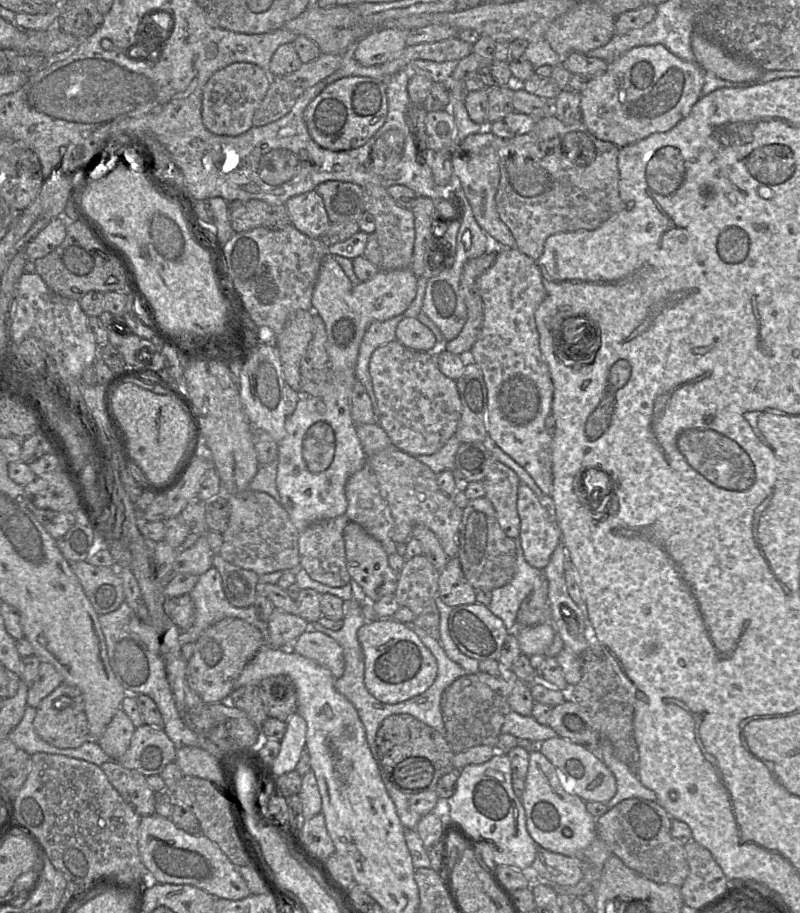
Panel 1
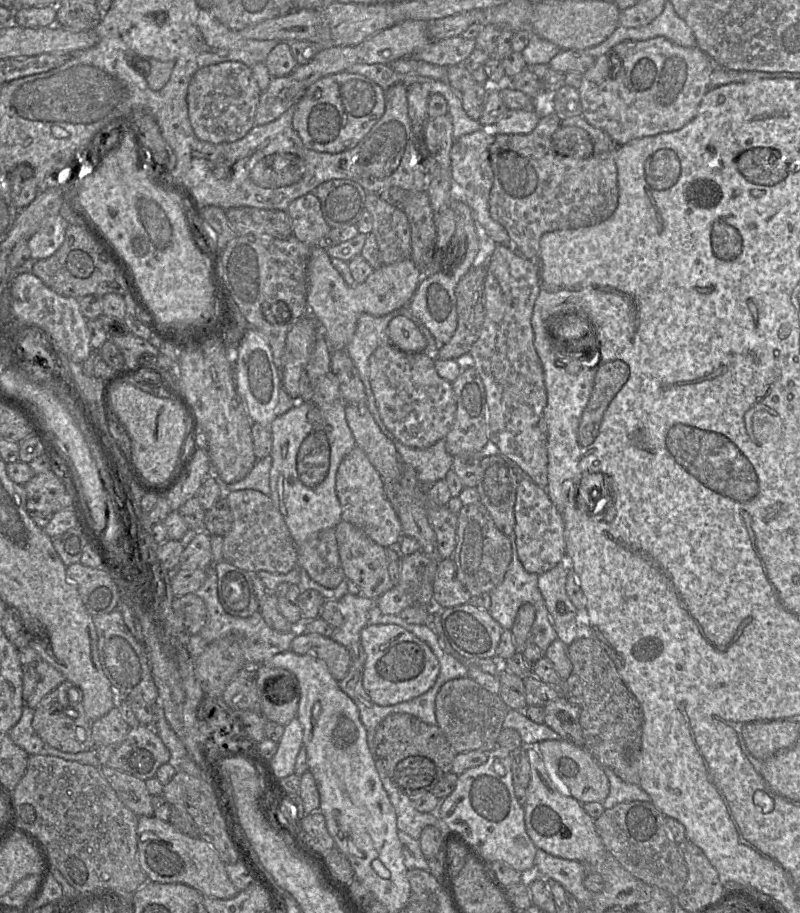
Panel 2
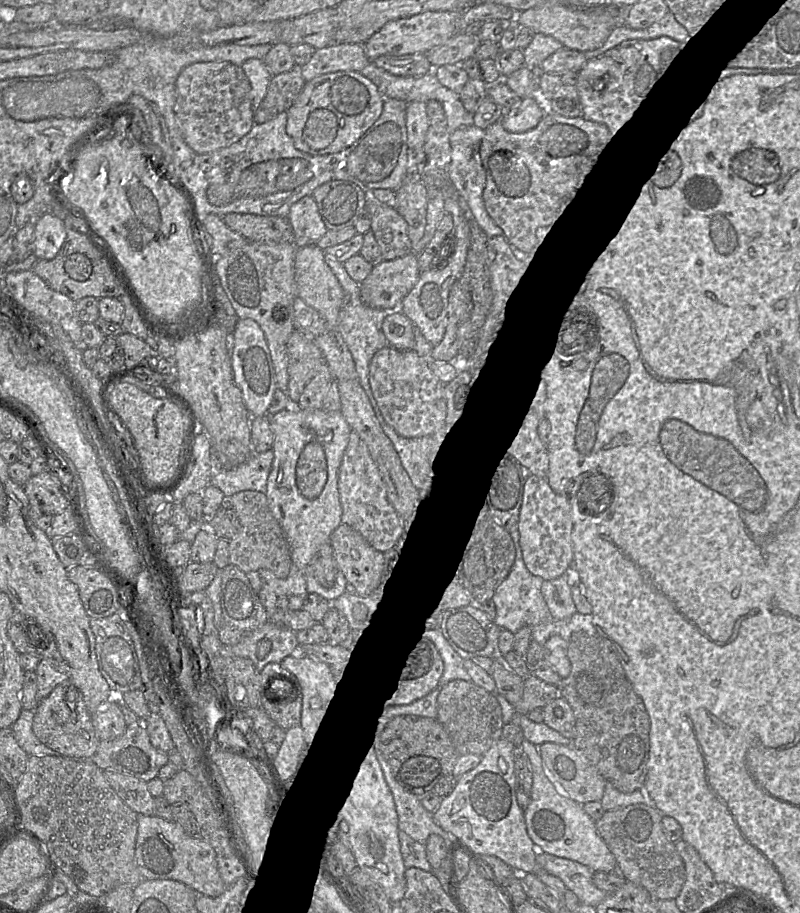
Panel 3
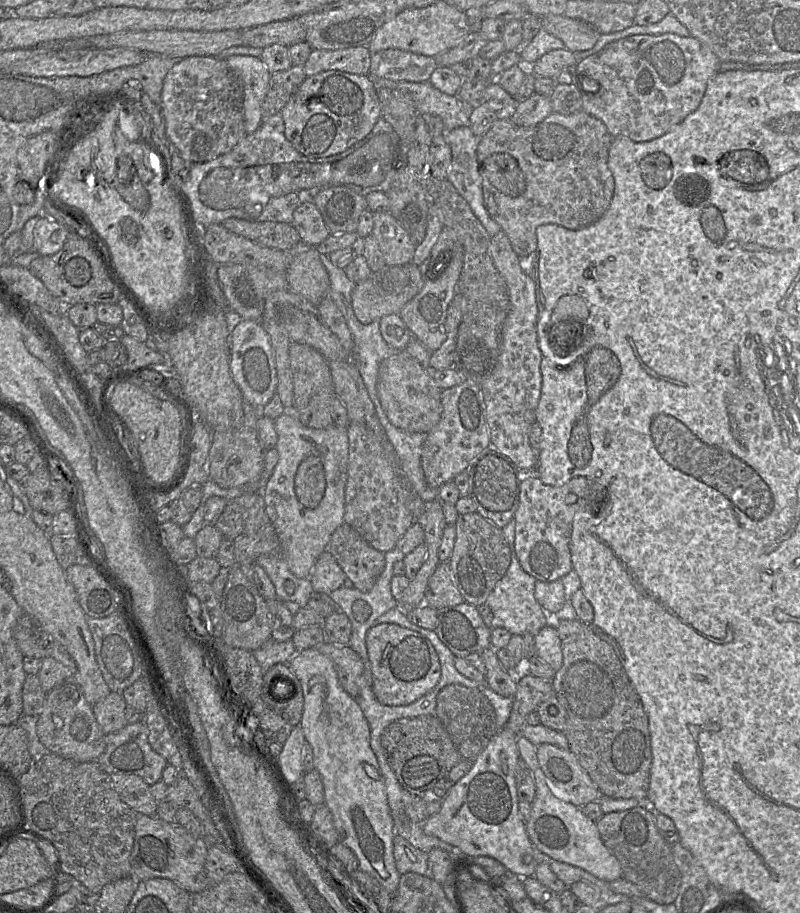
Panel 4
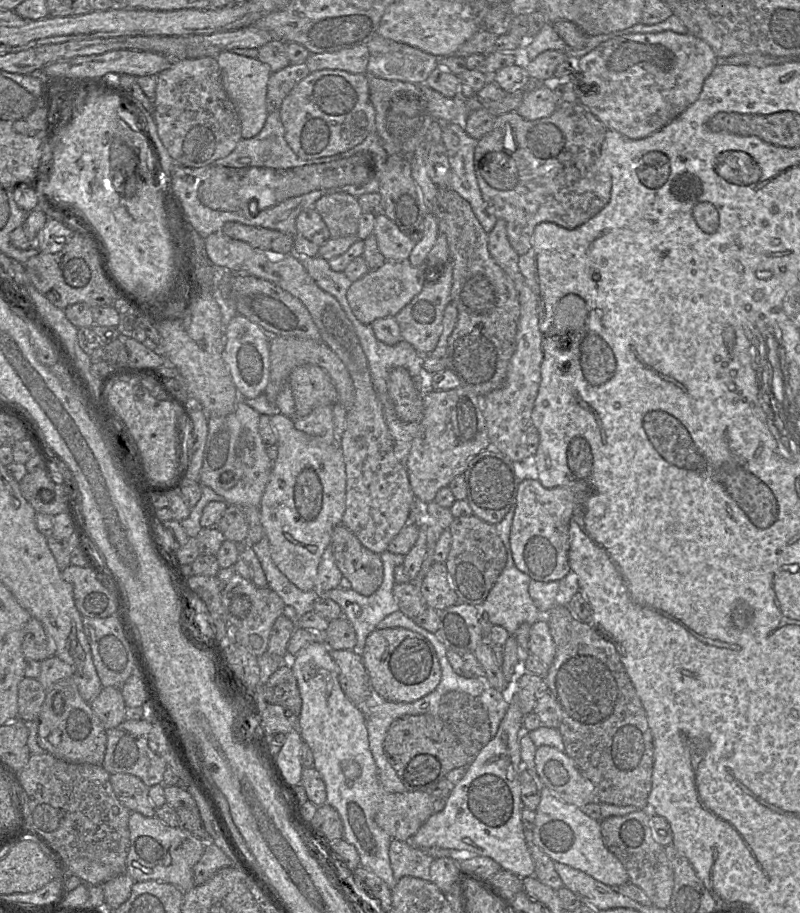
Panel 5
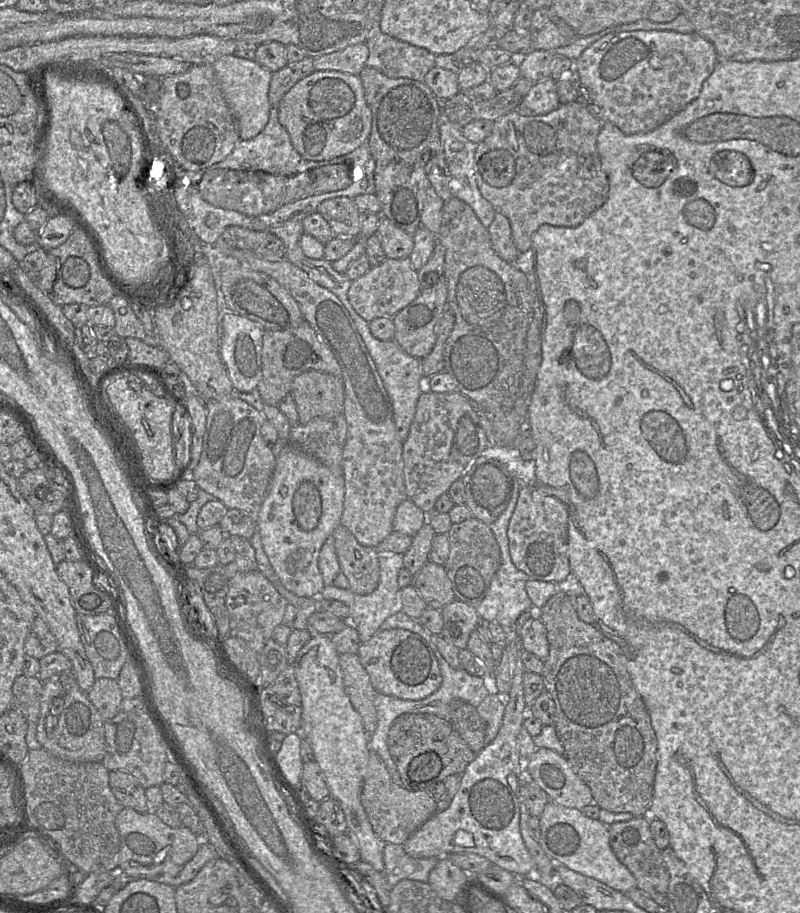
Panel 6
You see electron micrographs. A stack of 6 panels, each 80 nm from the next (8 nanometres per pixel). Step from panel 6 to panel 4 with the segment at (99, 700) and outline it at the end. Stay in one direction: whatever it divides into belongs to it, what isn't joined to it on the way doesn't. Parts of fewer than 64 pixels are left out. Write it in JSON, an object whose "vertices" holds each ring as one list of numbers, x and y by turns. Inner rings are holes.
{"vertices":[[112,691,92,706,95,719,105,735,118,732,128,724,125,719,126,706,122,694]]}

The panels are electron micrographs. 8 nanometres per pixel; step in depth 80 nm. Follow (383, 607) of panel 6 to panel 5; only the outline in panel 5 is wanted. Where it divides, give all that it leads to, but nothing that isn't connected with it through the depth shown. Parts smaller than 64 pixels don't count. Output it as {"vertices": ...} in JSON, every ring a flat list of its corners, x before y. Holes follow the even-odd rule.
{"vertices":[[385,551,380,554,380,557,383,563,383,581,380,587,372,595,363,596,354,591,352,588,346,589,339,587,328,590,319,595,321,597,332,599,341,607,343,617,345,617,352,624,356,632,357,643,353,650,361,657,368,635,376,629,377,624,380,623,385,617,399,610,399,606,393,591,394,585,396,584,394,570,397,566,404,563,405,555]]}

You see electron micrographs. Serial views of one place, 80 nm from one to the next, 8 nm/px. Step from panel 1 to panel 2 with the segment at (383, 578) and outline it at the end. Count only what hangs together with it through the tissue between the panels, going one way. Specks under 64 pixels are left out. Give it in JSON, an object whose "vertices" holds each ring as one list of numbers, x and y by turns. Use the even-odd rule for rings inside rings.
{"vertices":[[340,521,334,529,345,578,358,586,361,596,378,599,394,587,388,572,389,561,386,548,375,543,363,531,349,522]]}

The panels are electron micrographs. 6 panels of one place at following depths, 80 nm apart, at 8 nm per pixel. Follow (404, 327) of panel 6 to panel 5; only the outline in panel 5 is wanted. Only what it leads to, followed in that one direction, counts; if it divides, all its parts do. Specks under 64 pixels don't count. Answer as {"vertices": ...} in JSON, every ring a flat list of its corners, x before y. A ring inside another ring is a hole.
{"vertices":[[450,260,444,266,443,273,433,282,427,282,418,295,416,295,399,313,395,319,400,327,402,340,411,344,422,355,431,353,439,341,442,332,444,310,451,302,451,289,453,281,453,266]]}

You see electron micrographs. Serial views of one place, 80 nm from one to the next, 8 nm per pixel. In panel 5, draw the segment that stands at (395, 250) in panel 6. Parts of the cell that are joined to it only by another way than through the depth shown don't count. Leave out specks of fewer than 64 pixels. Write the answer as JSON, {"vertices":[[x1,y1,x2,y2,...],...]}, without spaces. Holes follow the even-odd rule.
{"vertices":[[385,214,376,215,373,234,387,261,409,259,411,251,416,245,416,242,402,232]]}

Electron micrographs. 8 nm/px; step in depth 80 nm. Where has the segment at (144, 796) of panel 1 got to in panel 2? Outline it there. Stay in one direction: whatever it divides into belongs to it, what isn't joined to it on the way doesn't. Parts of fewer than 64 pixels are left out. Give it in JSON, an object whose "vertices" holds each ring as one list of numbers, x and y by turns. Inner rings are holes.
{"vertices":[[102,766,101,774,111,785,119,800,134,814,154,817,152,796,145,781,106,766]]}

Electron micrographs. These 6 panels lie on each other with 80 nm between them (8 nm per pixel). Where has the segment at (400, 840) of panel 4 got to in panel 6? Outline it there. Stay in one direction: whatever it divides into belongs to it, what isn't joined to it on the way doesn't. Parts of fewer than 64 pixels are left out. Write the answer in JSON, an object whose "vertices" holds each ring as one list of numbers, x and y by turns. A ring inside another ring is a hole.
{"vertices":[[386,843,383,860,384,876,392,888,404,879,428,883,429,874,437,865,439,858,413,858,405,852,403,845]]}

